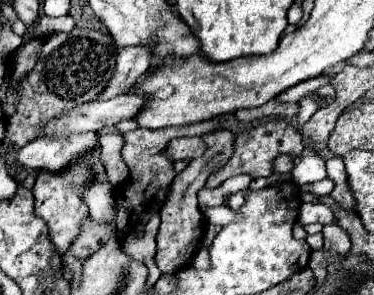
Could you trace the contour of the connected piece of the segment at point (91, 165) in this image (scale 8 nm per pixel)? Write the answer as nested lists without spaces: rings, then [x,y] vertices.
[[[94,146],[90,152],[86,152],[84,156],[80,156],[78,160],[74,160],[70,166],[66,166],[64,170],[60,172],[46,172],[46,170],[38,170],[38,176],[36,176],[36,182],[34,182],[34,198],[36,198],[36,204],[34,204],[34,214],[38,214],[46,226],[48,226],[48,238],[50,242],[54,244],[56,252],[60,256],[64,256],[72,242],[80,236],[82,232],[82,224],[88,220],[88,206],[82,198],[82,192],[86,192],[88,184],[94,182],[94,180],[100,180],[100,182],[108,182],[108,174],[106,174],[106,168],[100,160],[100,146]]]

